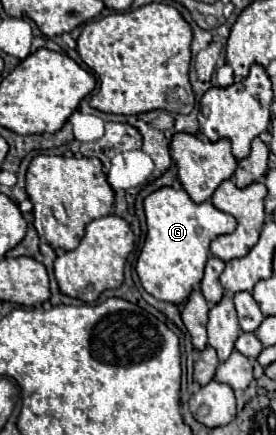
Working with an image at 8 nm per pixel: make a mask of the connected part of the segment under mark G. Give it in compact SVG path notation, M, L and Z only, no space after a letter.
M163 187L151 193L145 199L145 215L147 215L147 237L143 251L137 259L137 275L143 283L143 289L159 301L169 301L173 305L181 305L189 299L193 287L197 287L203 279L203 269L209 259L209 243L219 235L233 233L237 221L215 209L209 201L193 203L189 195L173 187Z

